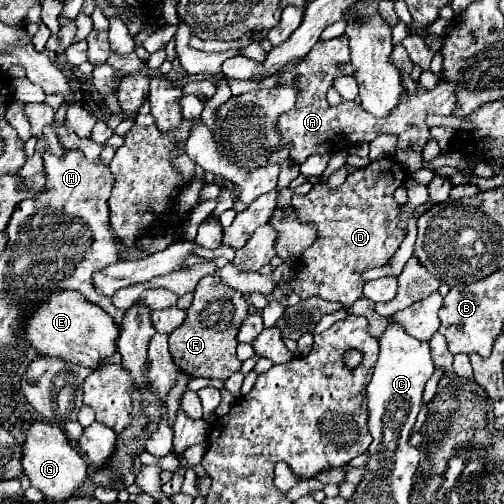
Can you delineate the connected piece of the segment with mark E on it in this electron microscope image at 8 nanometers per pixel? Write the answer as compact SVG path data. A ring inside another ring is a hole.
M63 291L51 293L47 301L39 301L39 309L35 309L27 321L25 345L35 349L39 355L61 357L85 367L101 367L105 365L105 359L117 351L117 337L119 327L111 315L107 315L99 305L89 303L81 293Z

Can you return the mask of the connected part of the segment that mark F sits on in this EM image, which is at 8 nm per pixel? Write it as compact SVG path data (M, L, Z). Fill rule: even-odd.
M215 275L203 277L195 289L193 305L189 307L185 321L169 335L173 363L189 377L229 379L241 367L241 361L235 357L235 347L239 325L247 313L249 305L239 291L221 283L221 279Z

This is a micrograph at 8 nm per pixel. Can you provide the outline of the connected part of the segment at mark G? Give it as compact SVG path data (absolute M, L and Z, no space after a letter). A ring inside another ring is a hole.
M33 421L29 429L25 431L21 465L31 485L37 487L45 495L45 499L51 499L51 501L69 499L87 479L85 459L71 447L61 427L45 423L45 421Z

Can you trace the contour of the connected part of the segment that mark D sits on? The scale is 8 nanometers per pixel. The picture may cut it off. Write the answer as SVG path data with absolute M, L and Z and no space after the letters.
M383 157L347 175L345 183L337 189L321 181L307 195L293 195L299 219L317 229L315 243L305 249L301 263L295 267L297 273L289 281L301 299L321 297L349 309L357 299L365 297L365 279L361 279L361 273L389 263L407 235L405 229L399 229L401 207L393 197L403 179L405 169L397 161Z

